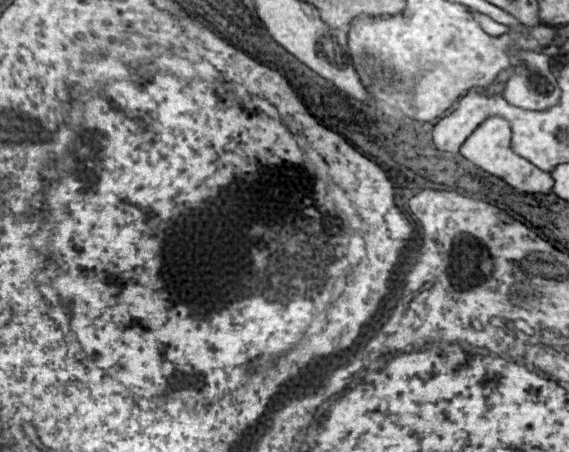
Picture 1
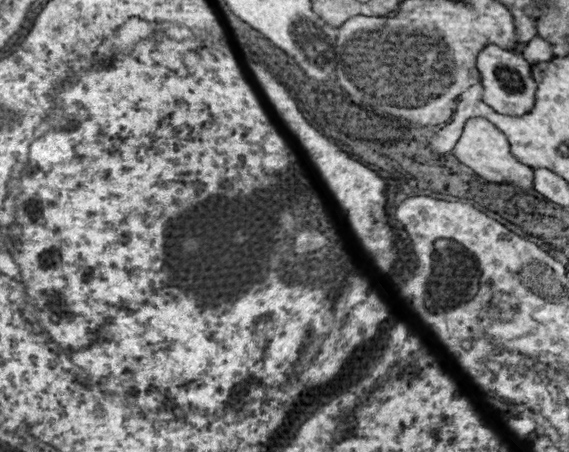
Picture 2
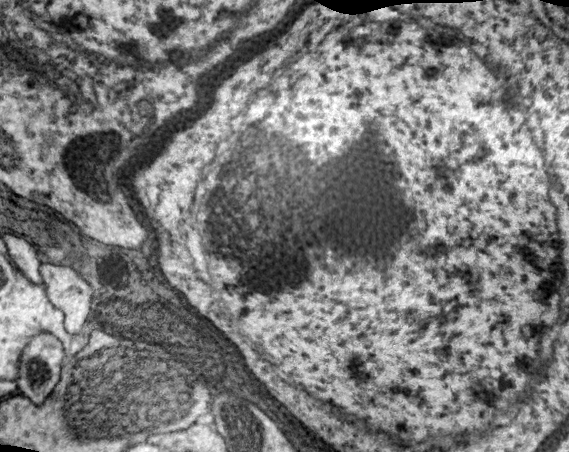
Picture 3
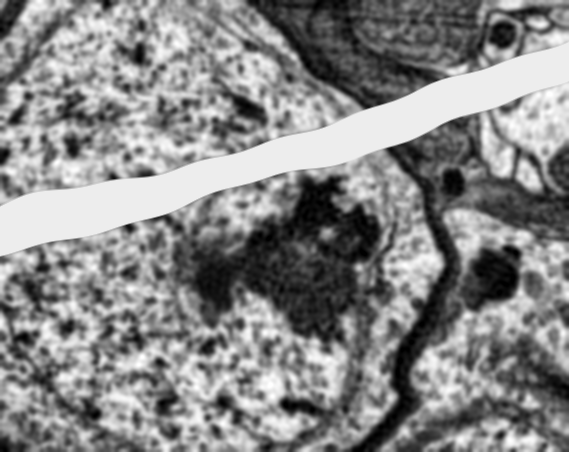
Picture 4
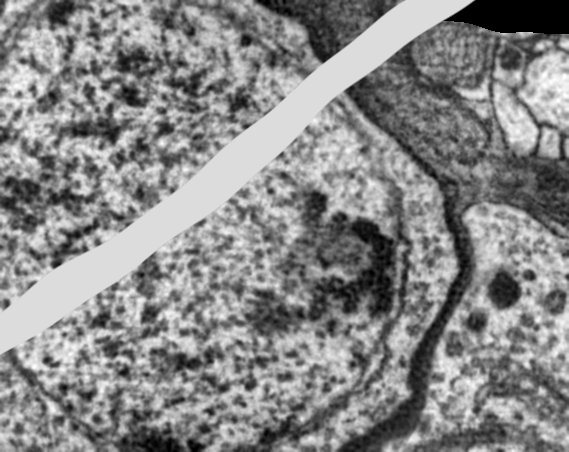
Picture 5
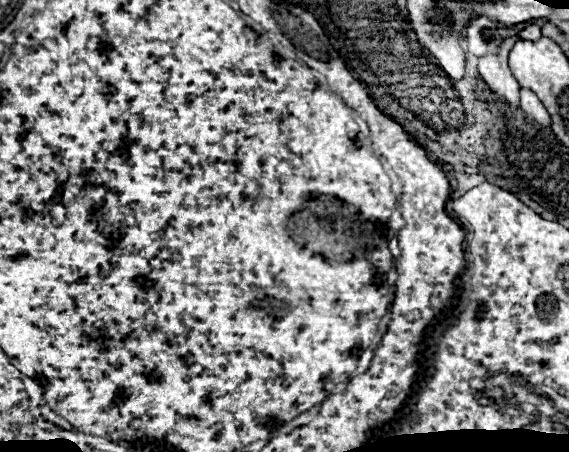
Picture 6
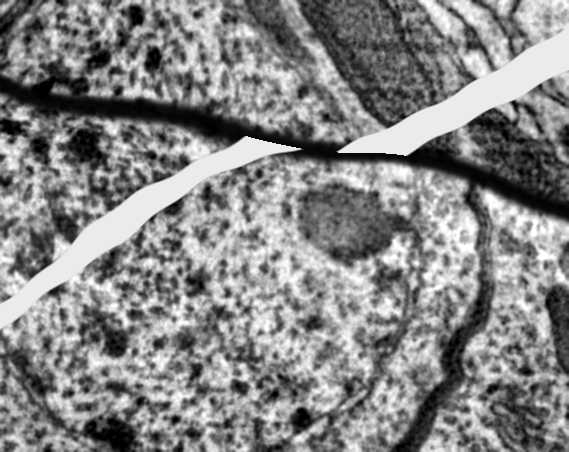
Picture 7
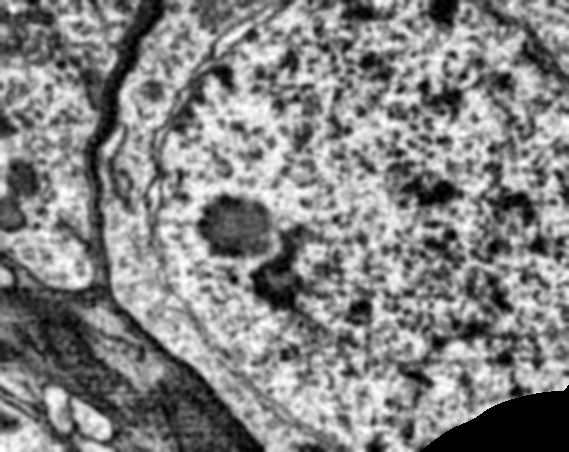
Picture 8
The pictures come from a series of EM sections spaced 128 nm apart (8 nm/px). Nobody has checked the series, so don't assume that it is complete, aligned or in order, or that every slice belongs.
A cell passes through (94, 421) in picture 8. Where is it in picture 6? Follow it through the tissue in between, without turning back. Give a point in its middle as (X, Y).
(494, 69)

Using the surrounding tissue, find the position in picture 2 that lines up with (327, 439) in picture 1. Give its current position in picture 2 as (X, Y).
(343, 431)

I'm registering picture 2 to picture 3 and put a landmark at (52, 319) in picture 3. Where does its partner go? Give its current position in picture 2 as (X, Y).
(500, 120)

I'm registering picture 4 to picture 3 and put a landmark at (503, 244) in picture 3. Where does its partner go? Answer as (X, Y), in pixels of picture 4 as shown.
(58, 259)

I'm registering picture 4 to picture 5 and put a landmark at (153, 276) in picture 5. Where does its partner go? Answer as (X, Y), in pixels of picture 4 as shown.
(148, 285)

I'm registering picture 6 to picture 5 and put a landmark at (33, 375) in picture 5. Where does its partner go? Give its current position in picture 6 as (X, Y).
(27, 367)

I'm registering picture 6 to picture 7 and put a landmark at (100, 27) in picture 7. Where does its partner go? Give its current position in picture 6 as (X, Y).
(109, 19)

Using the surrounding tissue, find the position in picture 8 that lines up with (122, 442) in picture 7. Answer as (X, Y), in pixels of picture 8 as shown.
(439, 3)

